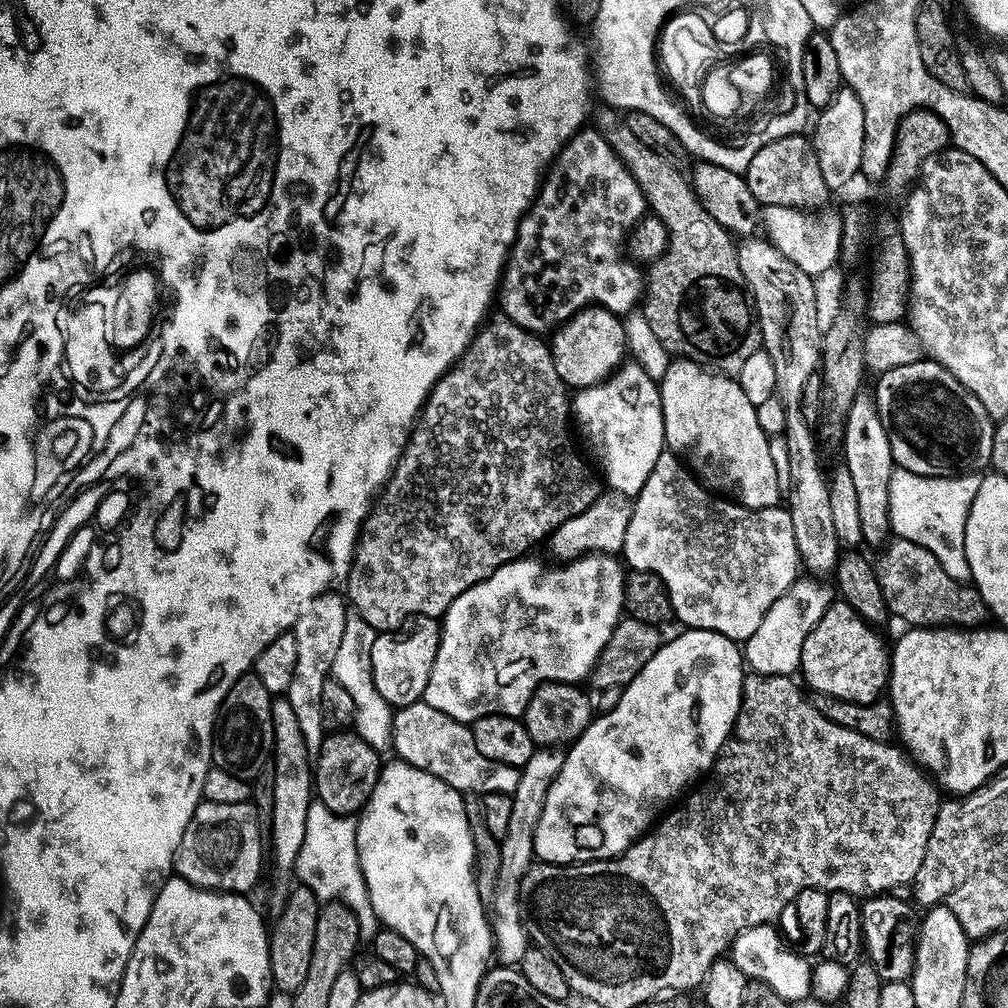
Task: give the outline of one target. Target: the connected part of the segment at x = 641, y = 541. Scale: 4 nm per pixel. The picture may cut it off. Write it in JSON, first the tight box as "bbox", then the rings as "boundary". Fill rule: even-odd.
{"bbox":[622,450,802,642],"boundary":[[[667,450],[661,454],[658,462],[654,462],[654,470],[650,470],[650,478],[646,478],[646,486],[642,486],[642,490],[634,498],[630,524],[626,526],[622,556],[629,569],[649,572],[663,582],[672,603],[675,619],[677,621],[680,619],[681,625],[702,630],[714,630],[737,642],[748,640],[750,634],[754,634],[758,630],[758,626],[762,626],[762,618],[766,618],[766,610],[770,610],[770,606],[774,606],[774,602],[778,602],[778,598],[782,598],[788,593],[789,586],[798,578],[798,573],[802,568],[798,554],[798,542],[794,542],[794,522],[790,518],[787,507],[743,508],[735,500],[721,498],[705,488],[699,479],[685,467],[680,457]]]}

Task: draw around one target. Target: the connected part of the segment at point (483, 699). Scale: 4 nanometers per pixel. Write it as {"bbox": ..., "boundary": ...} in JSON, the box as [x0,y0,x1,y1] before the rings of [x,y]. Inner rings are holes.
{"bbox":[422,554,626,725],"boundary":[[[585,554],[577,556],[574,560],[569,560],[563,566],[556,566],[560,568],[551,568],[548,564],[543,564],[540,560],[528,560],[529,558],[517,558],[503,564],[498,570],[494,570],[494,574],[487,576],[482,582],[478,582],[474,586],[470,586],[470,590],[466,590],[462,594],[458,594],[458,598],[454,598],[454,602],[450,602],[450,606],[444,612],[442,623],[440,625],[440,645],[438,646],[438,654],[434,658],[434,666],[430,670],[430,682],[426,682],[426,690],[424,691],[422,700],[423,703],[434,706],[434,710],[442,710],[442,714],[446,714],[450,718],[454,718],[460,724],[471,725],[478,718],[483,716],[514,716],[517,718],[523,717],[526,706],[530,702],[530,698],[534,694],[534,690],[539,688],[541,684],[574,684],[579,685],[581,682],[587,681],[592,673],[592,668],[599,660],[599,656],[603,652],[603,648],[610,641],[610,636],[614,634],[614,630],[621,622],[622,617],[625,615],[624,611],[624,578],[626,575],[626,568],[623,563],[615,555],[612,554]]]}

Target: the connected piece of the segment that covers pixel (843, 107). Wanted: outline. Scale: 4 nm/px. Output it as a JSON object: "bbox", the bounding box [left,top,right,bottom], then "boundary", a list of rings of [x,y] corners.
{"bbox":[810,86,866,190],"boundary":[[[842,86],[838,94],[834,94],[832,103],[819,113],[816,125],[810,131],[810,139],[814,146],[814,154],[818,154],[818,166],[822,170],[822,178],[826,178],[829,190],[844,188],[855,176],[861,175],[862,146],[866,118],[862,114],[862,102],[858,102],[858,94],[847,86]]]}

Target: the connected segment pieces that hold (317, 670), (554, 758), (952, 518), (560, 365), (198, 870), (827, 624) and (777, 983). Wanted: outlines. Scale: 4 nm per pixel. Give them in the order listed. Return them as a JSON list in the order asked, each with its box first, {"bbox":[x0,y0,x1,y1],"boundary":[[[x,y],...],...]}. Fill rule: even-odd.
[{"bbox":[286,594,349,753],"boundary":[[[325,594],[317,596],[312,604],[298,618],[295,626],[298,642],[298,666],[294,666],[294,678],[290,682],[286,699],[298,717],[298,726],[302,729],[302,738],[306,742],[309,753],[320,751],[320,743],[324,741],[324,711],[322,710],[322,686],[330,679],[332,663],[338,654],[338,646],[342,646],[342,634],[346,630],[346,618],[349,609],[343,595]]]},{"bbox":[490,747,563,962],"boundary":[[[537,747],[532,753],[530,762],[526,762],[520,769],[518,786],[510,793],[512,797],[510,826],[506,826],[506,834],[500,839],[498,882],[490,901],[490,927],[494,933],[494,944],[498,952],[508,959],[505,960],[508,962],[515,961],[526,947],[526,936],[522,931],[521,924],[522,904],[518,899],[517,892],[522,878],[528,873],[529,868],[533,867],[534,830],[538,818],[542,814],[546,794],[550,790],[554,778],[558,778],[558,770],[562,770],[563,761],[563,751],[556,748]]]},{"bbox":[888,467,982,582],"boundary":[[[893,467],[892,477],[888,485],[890,486],[890,522],[891,531],[901,540],[909,540],[934,554],[950,574],[950,578],[961,582],[971,581],[970,562],[966,562],[966,550],[964,549],[964,539],[966,538],[966,518],[970,514],[970,506],[974,502],[974,494],[978,494],[978,486],[982,479],[980,472],[966,472],[962,476],[919,476],[905,468]]]},{"bbox":[550,306,625,390],"boundary":[[[595,306],[584,308],[551,333],[550,347],[554,370],[558,370],[562,383],[572,390],[589,388],[601,384],[625,363],[624,325],[621,317],[610,310]]]},{"bbox":[175,800,266,893],"boundary":[[[204,800],[194,810],[190,822],[186,826],[186,834],[182,834],[182,842],[176,851],[175,875],[181,876],[195,888],[207,888],[209,892],[251,893],[256,879],[260,876],[260,859],[266,856],[266,848],[260,845],[260,824],[256,809],[251,803],[227,804]]]},{"bbox":[799,602,890,704],"boundary":[[[843,602],[829,604],[826,614],[806,634],[806,642],[802,642],[802,654],[800,655],[799,675],[804,675],[804,680],[809,684],[812,692],[821,692],[827,696],[833,696],[846,702],[855,704],[869,704],[881,699],[888,687],[890,675],[890,648],[879,636],[877,629],[866,623],[851,606]]]},{"bbox":[730,923,813,1001],"boundary":[[[771,923],[759,924],[753,928],[747,928],[745,932],[739,932],[730,945],[732,963],[738,970],[742,970],[742,974],[748,977],[749,981],[770,986],[774,994],[778,994],[786,1001],[809,999],[812,991],[813,965],[807,964],[803,960],[805,957],[799,951],[796,953],[784,948],[783,938],[772,927]]]}]

